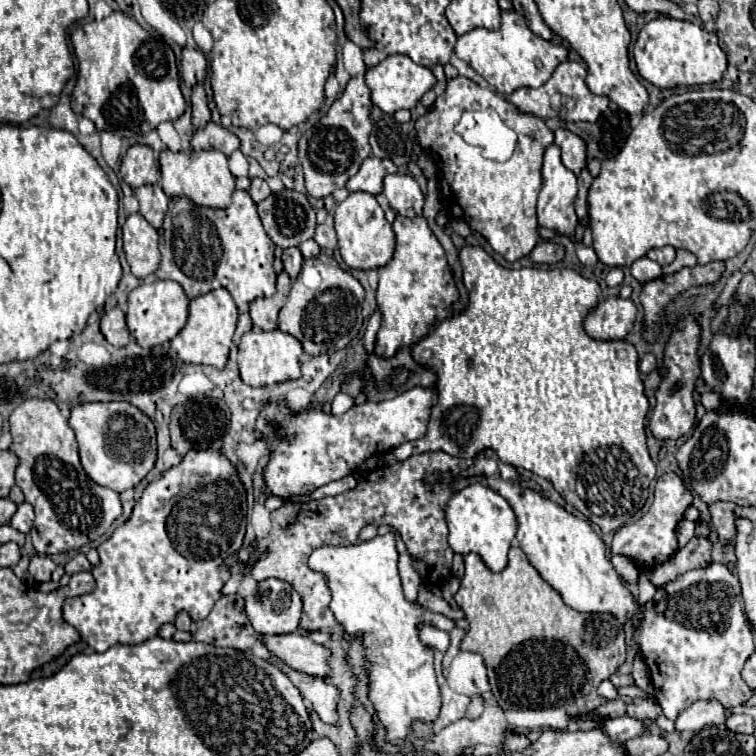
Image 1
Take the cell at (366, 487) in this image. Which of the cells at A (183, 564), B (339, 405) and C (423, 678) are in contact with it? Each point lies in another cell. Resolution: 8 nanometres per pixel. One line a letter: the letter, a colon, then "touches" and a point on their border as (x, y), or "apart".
A: touches (227, 557)
B: apart
C: touches (329, 586)

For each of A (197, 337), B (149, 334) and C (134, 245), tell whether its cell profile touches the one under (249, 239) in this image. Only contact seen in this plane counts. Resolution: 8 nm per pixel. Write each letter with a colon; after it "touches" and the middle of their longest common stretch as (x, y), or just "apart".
A: touches (217, 288)
B: touches (177, 283)
C: touches (160, 254)

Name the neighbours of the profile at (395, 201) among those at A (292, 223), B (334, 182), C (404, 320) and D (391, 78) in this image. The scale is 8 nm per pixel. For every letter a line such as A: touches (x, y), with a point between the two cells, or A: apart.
A: apart
B: apart
C: touches (409, 217)
D: apart

